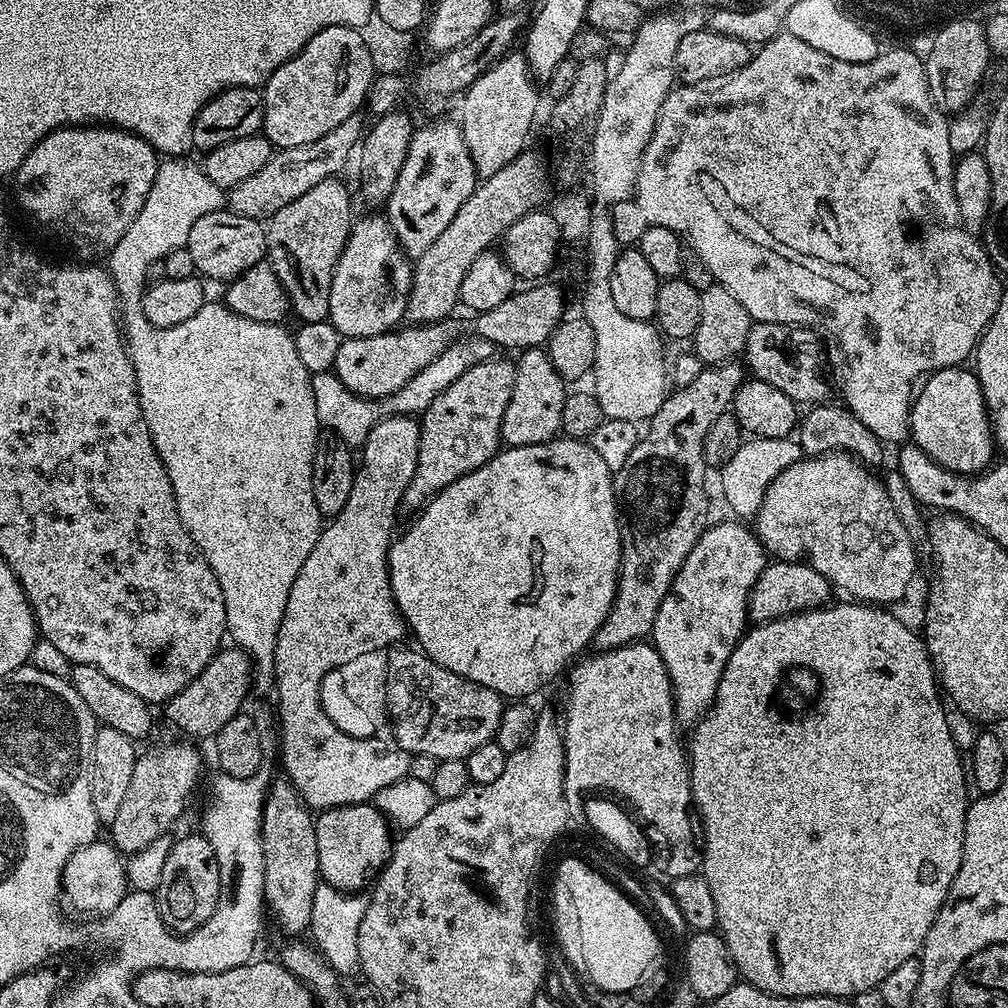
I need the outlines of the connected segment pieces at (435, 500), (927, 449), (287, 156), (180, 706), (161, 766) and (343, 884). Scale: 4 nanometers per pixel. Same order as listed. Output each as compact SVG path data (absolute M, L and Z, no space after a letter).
M557 438L555 440L548 440L545 444L535 444L534 446L505 447L503 450L497 451L496 455L492 457L492 460L486 462L478 470L474 470L465 476L459 476L454 482L450 482L450 486L446 486L442 491L436 493L424 505L419 515L417 515L421 516L405 530L404 537L401 540L400 537L393 539L392 543L388 545L388 577L390 578L392 593L396 599L396 605L400 611L400 615L404 618L407 631L411 635L412 632L416 635L417 642L415 641L415 643L418 645L419 651L429 656L438 666L442 666L446 670L450 670L470 682L478 682L478 686L486 686L505 698L532 698L528 696L534 695L543 684L550 683L560 671L563 673L581 655L579 652L584 647L587 649L591 645L594 634L600 629L602 622L606 622L606 614L616 597L616 579L620 576L620 522L616 519L616 495L612 489L613 479L614 474L607 468L606 462L592 449L590 443L571 438Z
M971 367L939 368L919 385L912 401L910 440L929 458L938 461L943 468L956 473L957 476L977 475L993 463L992 452L997 451L997 446L992 434L992 422L988 418L988 408L984 405L980 383Z
M359 115L346 118L330 134L318 138L318 142L306 142L306 146L282 148L264 164L262 169L242 181L228 194L228 206L240 216L252 219L270 218L274 213L309 192L323 180L331 180L341 175L340 171L353 159L366 124L360 121Z
M235 646L221 647L199 676L194 677L177 696L163 705L162 711L172 728L185 732L185 737L208 736L215 738L218 730L230 722L230 718L241 715L244 699L247 701L252 687L252 661L247 653Z
M195 743L164 744L161 748L141 751L136 757L134 778L126 790L122 806L110 826L111 843L122 854L133 854L150 846L160 835L169 831L171 824L184 812L196 783L200 780L200 752Z
M375 803L325 808L315 817L314 823L321 881L334 886L339 892L356 894L364 890L360 888L367 889L392 857L393 829L388 817L381 814Z

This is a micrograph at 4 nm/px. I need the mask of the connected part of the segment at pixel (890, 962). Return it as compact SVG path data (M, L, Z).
M832 602L832 603L829 603L829 604L828 604L828 605L827 605L827 606L825 606L825 607L823 607L823 608L809 608L809 609L808 609L808 611L806 611L806 612L795 612L795 613L794 613L794 614L793 614L793 616L781 616L781 617L780 617L780 619L779 619L779 620L770 620L770 621L768 621L768 623L767 623L767 624L758 624L758 625L755 625L755 626L752 626L752 627L749 627L749 628L748 628L748 629L747 629L747 631L745 631L745 633L744 633L744 636L743 636L743 638L741 638L741 640L740 640L740 641L739 641L739 642L737 642L737 643L736 643L736 645L735 645L735 646L734 646L734 650L733 650L733 651L732 651L732 653L731 653L731 654L730 654L730 658L729 658L729 659L728 659L728 661L727 661L727 662L726 662L726 670L722 670L722 678L721 678L721 679L720 679L720 681L719 681L719 682L718 682L718 690L717 690L717 691L716 691L716 696L715 696L715 698L713 698L713 699L712 699L712 707L711 707L711 708L709 708L709 710L708 710L708 712L707 712L707 714L706 714L706 715L705 715L705 716L703 716L703 718L701 718L701 719L700 719L700 720L699 720L699 722L697 722L697 724L696 724L696 725L695 725L695 726L694 726L694 727L693 727L693 728L692 728L692 729L691 729L691 732L692 732L692 748L691 748L691 744L690 744L690 779L691 779L691 782L692 782L692 798L693 798L693 801L694 801L694 808L695 808L695 811L696 811L696 808L697 808L697 810L698 810L698 811L700 811L700 820L701 820L701 822L702 822L702 823L704 823L704 844L703 844L703 840L702 840L702 875L704 875L704 877L705 877L705 878L706 878L706 882L707 882L707 883L708 883L708 886L709 886L709 888L710 888L710 894L712 894L712 895L713 895L713 896L714 896L714 906L715 906L715 907L716 907L716 928L717 928L717 929L718 929L718 932L719 932L719 935L721 935L721 936L723 936L723 937L724 937L724 941L725 941L725 942L726 942L726 946L727 946L727 947L728 947L728 949L729 949L729 950L730 950L730 958L731 958L731 959L732 959L732 962L733 962L733 964L735 964L735 966L736 966L736 970L737 970L737 973L739 973L739 975L740 975L740 976L741 976L741 977L743 977L743 979L744 979L744 980L745 980L745 981L747 981L747 983L749 983L749 984L753 984L753 986L754 986L754 987L756 987L756 988L757 988L757 989L758 989L758 990L762 990L762 991L763 991L763 992L769 992L769 993L770 993L770 994L774 994L774 995L775 995L775 996L838 996L838 997L841 997L841 998L853 998L853 997L852 997L852 996L856 996L856 995L858 995L858 994L859 994L859 992L868 992L868 991L870 991L870 990L871 990L871 988L872 988L872 991L873 991L873 990L876 990L876 989L879 989L879 987L880 987L880 983L881 983L881 982L882 982L882 978L886 978L886 974L890 974L890 973L891 973L891 972L893 972L893 970L894 970L894 969L895 969L895 968L897 968L897 966L902 966L902 962L906 962L906 961L907 961L907 960L911 960L911 959L913 959L913 958L916 958L916 957L919 957L919 954L920 954L920 950L921 950L921 948L923 948L923 946L924 946L924 939L925 939L925 938L926 938L926 934L930 934L930 926L934 926L934 918L938 918L938 914L939 914L939 913L940 913L940 911L941 911L941 910L942 910L942 906L943 906L943 905L944 905L944 899L945 899L945 898L946 898L946 894L947 894L947 893L948 893L948 891L949 891L949 890L950 890L950 882L954 882L954 874L958 874L958 866L959 866L959 865L960 865L960 863L961 863L961 862L962 862L962 846L963 846L963 845L964 845L964 831L965 831L965 830L966 830L966 814L967 814L967 813L968 813L968 805L969 805L969 803L970 803L970 795L969 795L969 796L968 796L968 788L969 788L969 792L970 792L970 784L969 784L969 781L968 781L968 780L967 780L967 779L966 779L966 770L965 770L965 767L964 767L964 770L963 770L963 768L962 768L962 764L961 764L961 762L960 762L960 748L959 748L959 746L958 746L958 745L956 745L956 740L955 740L955 738L954 738L954 737L952 737L952 728L951 728L951 726L950 726L950 725L948 725L948 716L947 716L947 714L946 714L946 713L944 713L944 708L943 708L943 706L942 706L942 705L940 705L940 696L941 696L941 693L940 693L940 692L939 692L939 691L938 691L938 677L937 677L937 674L936 674L936 672L935 672L935 671L934 671L934 669L932 669L932 659L930 659L930 658L929 658L929 656L928 656L928 648L927 648L927 647L926 647L926 645L924 645L924 642L923 642L923 639L921 639L921 637L920 637L920 636L919 636L919 635L917 635L917 633L916 633L916 636L915 636L915 634L914 634L914 633L912 633L912 632L911 632L911 630L910 630L910 629L908 629L908 628L907 628L907 626L906 626L906 625L904 625L904 624L903 624L903 622L902 622L902 621L900 621L900 620L899 620L899 618L898 618L898 617L896 617L896 616L895 616L895 614L894 614L894 613L892 613L892 612L895 612L895 611L892 611L892 610L885 610L885 609L884 609L884 608L883 608L883 607L880 607L880 606L873 606L873 605L870 605L870 604L866 604L866 603L863 603L863 602L848 602L848 603L852 603L852 604L835 604L835 602Z

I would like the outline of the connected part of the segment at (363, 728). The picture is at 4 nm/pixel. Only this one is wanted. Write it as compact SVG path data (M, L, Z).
M379 648L358 654L350 662L328 673L320 684L320 705L324 713L338 725L343 732L365 738L395 739L395 720L390 714L391 696L389 687L387 649Z

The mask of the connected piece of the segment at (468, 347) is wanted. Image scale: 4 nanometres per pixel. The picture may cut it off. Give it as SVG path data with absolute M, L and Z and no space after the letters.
M461 338L449 345L444 353L438 354L428 366L410 378L400 390L384 399L364 399L358 393L351 392L333 371L311 373L314 410L318 410L321 429L338 434L342 442L346 442L349 448L356 450L367 442L370 430L385 416L415 417L417 414L422 414L430 406L432 399L442 394L446 386L450 386L450 382L462 378L466 370L483 364L485 360L493 359L493 344L479 338L471 339Z

